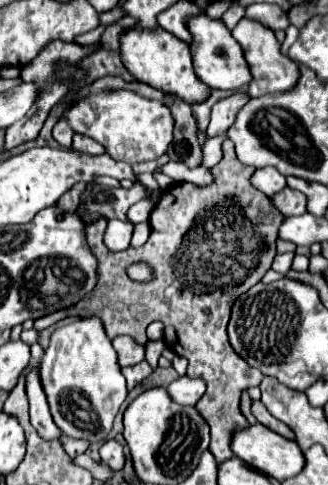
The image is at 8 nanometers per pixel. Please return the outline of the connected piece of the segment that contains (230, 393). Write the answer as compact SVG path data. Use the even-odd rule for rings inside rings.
M225 140L223 158L211 168L213 182L209 186L179 182L161 192L161 198L149 218L151 236L141 248L109 252L103 242L107 220L101 218L87 224L87 240L99 260L97 288L77 306L53 312L35 322L35 328L43 330L67 316L97 316L109 338L129 334L137 340L137 344L145 344L145 328L151 322L161 320L165 324L165 346L189 360L187 376L207 382L207 392L195 408L211 428L209 450L217 462L233 456L229 450L231 434L245 428L245 424L249 426L239 410L241 392L261 384L263 380L263 374L237 356L229 344L225 328L231 316L231 306L237 296L257 284L271 268L277 254L277 232L285 220L285 216L273 208L269 196L253 188L249 182L253 172L253 166L245 166L237 160L233 142ZM137 260L151 264L155 280L139 284L127 276L125 268ZM165 292L171 292L171 296L165 296ZM115 298L125 304L119 312L109 308L109 300Z

